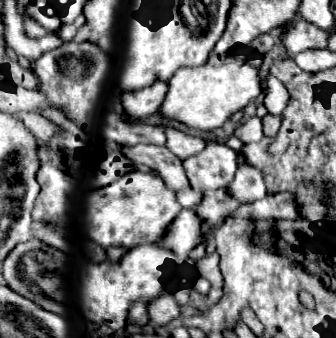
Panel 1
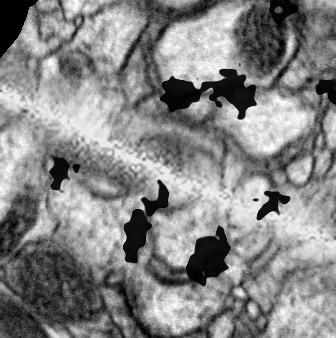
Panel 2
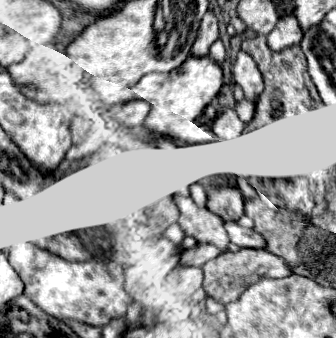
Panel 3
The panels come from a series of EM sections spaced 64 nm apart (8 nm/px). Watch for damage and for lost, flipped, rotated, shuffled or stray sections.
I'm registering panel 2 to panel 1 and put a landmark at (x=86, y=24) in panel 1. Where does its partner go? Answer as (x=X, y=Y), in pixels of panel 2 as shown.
(x=82, y=26)

